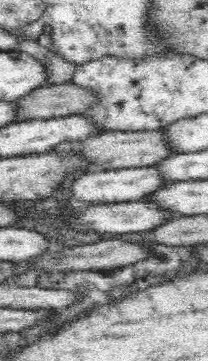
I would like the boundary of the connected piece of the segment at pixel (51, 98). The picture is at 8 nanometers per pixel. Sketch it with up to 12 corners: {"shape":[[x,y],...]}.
{"shape":[[52,84],[16,99],[18,121],[66,117],[98,101]]}

